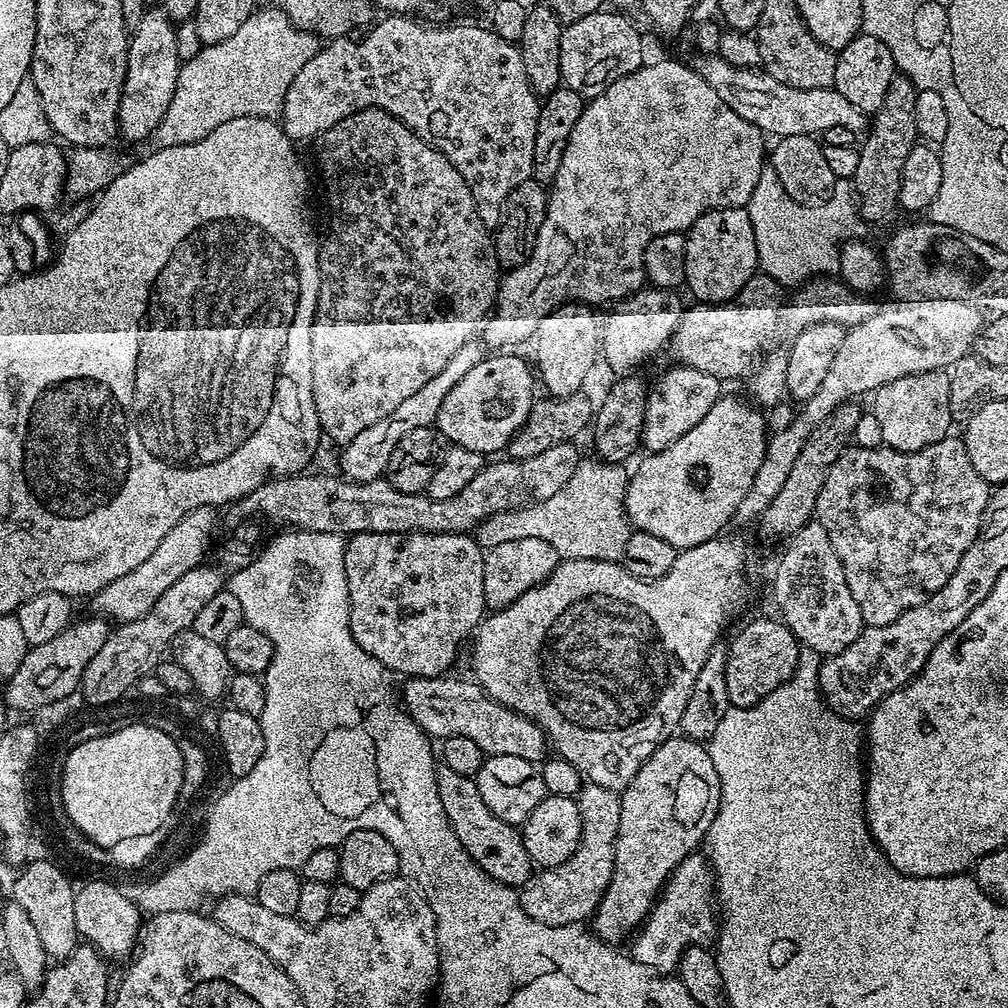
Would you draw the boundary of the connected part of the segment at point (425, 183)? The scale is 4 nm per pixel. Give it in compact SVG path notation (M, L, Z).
M363 108L358 110L354 114L350 114L346 118L342 118L340 122L330 126L328 130L322 132L318 136L318 142L320 145L316 148L316 164L320 167L320 184L324 187L324 204L328 207L328 233L323 233L322 239L319 241L320 245L320 289L318 290L318 298L316 299L316 317L312 323L312 345L310 346L310 358L312 359L312 393L314 394L314 406L316 407L316 413L320 419L320 426L325 437L328 436L333 440L337 446L345 446L352 439L357 438L358 434L362 433L366 427L372 426L374 422L378 422L379 419L386 418L387 415L393 413L395 409L406 398L409 398L410 394L415 394L422 386L425 386L426 382L430 381L430 378L434 378L446 362L450 361L450 358L454 357L454 354L466 346L469 341L473 339L481 331L482 325L486 317L493 311L496 294L500 291L500 281L502 279L502 269L498 258L496 257L496 246L493 237L490 235L489 229L484 227L482 218L478 218L478 210L476 209L476 203L472 197L472 191L466 186L466 182L462 178L462 174L458 174L458 170L452 163L439 152L436 145L425 140L423 136L417 134L410 126L406 126L394 114L390 114L382 108Z

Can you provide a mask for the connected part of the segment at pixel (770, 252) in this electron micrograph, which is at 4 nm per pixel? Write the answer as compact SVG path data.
M765 170L758 178L758 186L754 186L754 194L750 194L750 202L746 205L748 217L754 226L754 242L756 243L756 263L759 271L765 276L773 276L781 285L800 284L807 276L816 276L819 272L835 273L840 266L840 245L844 231L854 220L854 196L849 185L837 183L835 194L819 205L809 206L794 202L782 190L782 182L770 170Z

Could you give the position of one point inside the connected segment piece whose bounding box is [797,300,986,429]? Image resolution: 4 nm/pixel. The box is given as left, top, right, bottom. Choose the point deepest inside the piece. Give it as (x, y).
(917, 336)

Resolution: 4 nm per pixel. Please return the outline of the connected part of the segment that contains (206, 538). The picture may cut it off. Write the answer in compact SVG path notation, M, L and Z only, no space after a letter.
M215 507L195 508L183 516L180 521L158 542L154 554L146 558L139 566L134 566L130 574L122 574L122 578L114 578L110 586L106 586L101 592L97 592L91 597L90 604L93 604L95 611L99 615L112 622L125 624L131 620L142 618L162 598L165 590L170 590L186 570L194 570L202 563L205 563L208 547L212 544L212 535L216 532L216 512Z

